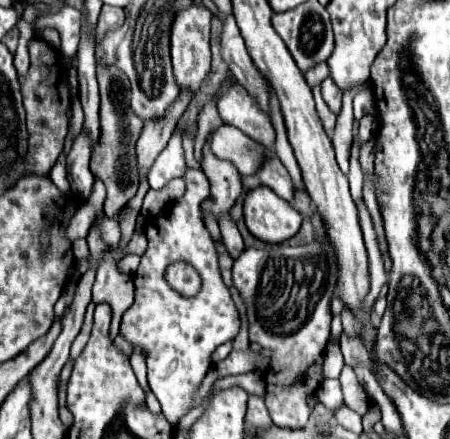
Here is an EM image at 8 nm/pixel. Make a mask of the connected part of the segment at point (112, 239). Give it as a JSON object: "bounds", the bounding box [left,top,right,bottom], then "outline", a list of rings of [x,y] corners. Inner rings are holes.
{"bounds":[99,217,121,247],"outline":[[[103,217],[99,221],[99,231],[101,231],[101,237],[103,241],[109,245],[109,247],[117,247],[119,239],[121,239],[121,231],[119,231],[119,223],[115,219],[109,219],[109,217]]]}

